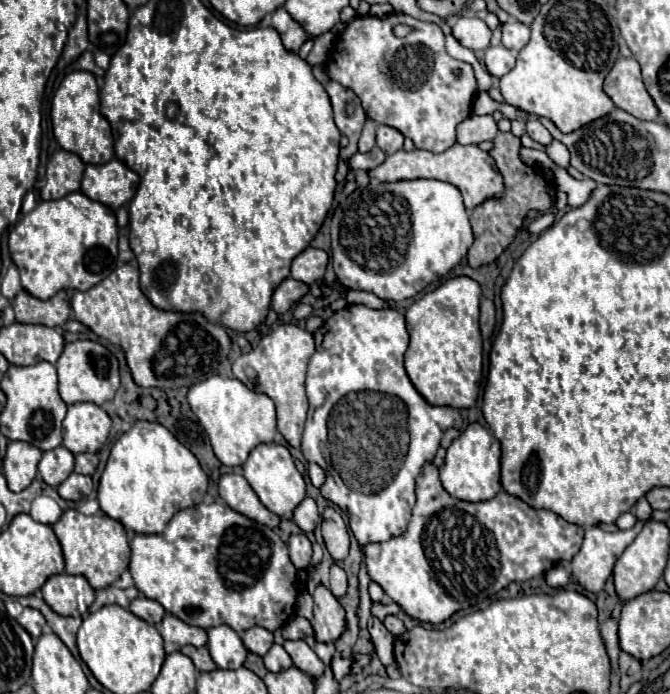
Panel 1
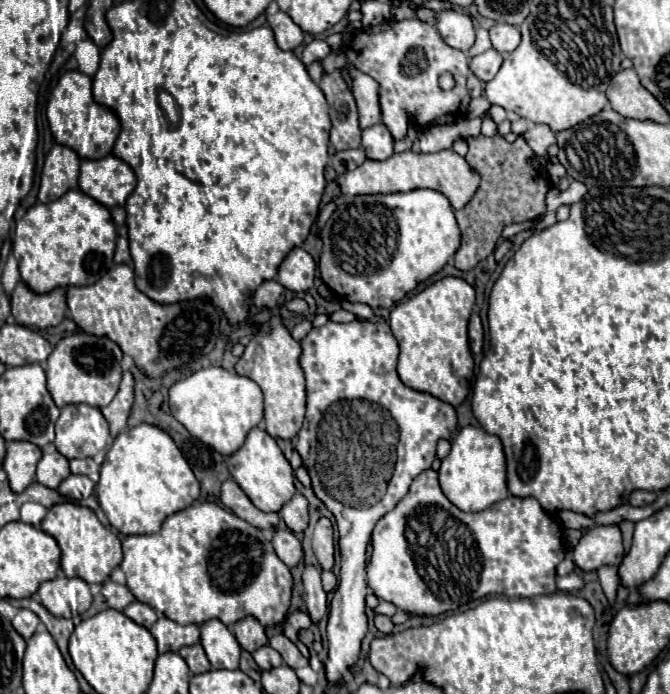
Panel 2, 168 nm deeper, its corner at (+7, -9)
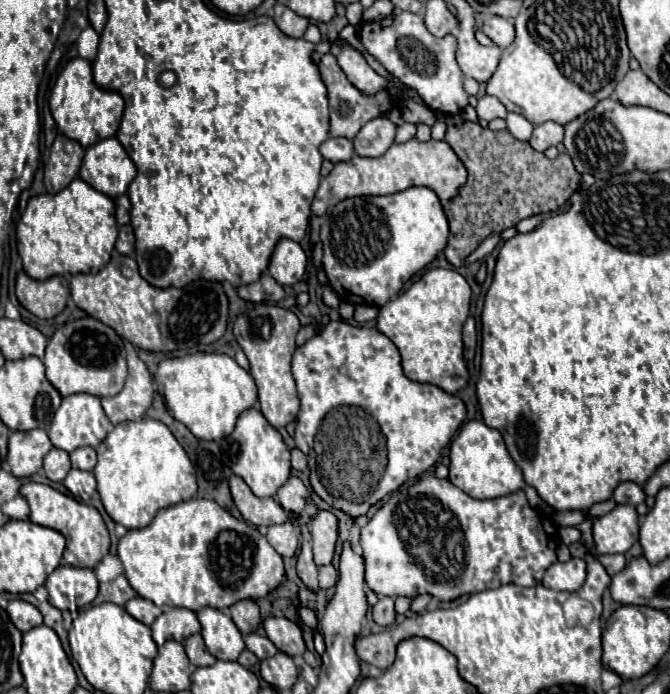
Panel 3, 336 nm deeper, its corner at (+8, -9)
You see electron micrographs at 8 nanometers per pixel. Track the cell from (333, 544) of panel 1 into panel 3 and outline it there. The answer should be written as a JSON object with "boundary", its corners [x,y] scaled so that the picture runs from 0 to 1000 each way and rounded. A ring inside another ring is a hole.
{"boundary":[[[476,736],[473,745],[461,756],[464,765],[464,782],[467,782],[467,800],[470,811],[491,814],[500,797],[500,780],[503,780],[503,745],[491,736]]]}

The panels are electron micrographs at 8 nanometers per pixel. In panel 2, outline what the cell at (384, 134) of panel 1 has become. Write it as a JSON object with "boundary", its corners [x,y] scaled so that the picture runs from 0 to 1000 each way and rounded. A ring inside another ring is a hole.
{"boundary":[[[573,177],[555,180],[540,189],[540,212],[549,229],[573,232],[588,220],[588,200]]]}

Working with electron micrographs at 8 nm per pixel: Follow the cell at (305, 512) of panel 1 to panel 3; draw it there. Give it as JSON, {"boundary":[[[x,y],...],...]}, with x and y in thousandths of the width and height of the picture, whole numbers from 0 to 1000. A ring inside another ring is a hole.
{"boundary":[[[434,687],[410,713],[410,719],[416,722],[416,728],[428,736],[428,739],[440,739],[446,742],[455,733],[461,707],[452,699],[452,693],[446,687]]]}

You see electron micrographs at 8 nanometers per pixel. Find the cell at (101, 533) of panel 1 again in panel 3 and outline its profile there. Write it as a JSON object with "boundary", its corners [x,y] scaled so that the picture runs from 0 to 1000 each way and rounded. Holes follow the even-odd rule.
{"boundary":[[[40,696],[31,702],[31,713],[40,719],[43,731],[46,731],[46,742],[43,748],[55,756],[73,759],[88,765],[97,780],[97,797],[94,797],[94,808],[106,817],[124,817],[124,820],[142,820],[151,805],[163,797],[166,780],[163,780],[163,765],[148,742],[148,736],[136,728],[118,725],[109,716],[100,716],[88,707],[82,707],[73,699],[61,699],[61,696]]]}

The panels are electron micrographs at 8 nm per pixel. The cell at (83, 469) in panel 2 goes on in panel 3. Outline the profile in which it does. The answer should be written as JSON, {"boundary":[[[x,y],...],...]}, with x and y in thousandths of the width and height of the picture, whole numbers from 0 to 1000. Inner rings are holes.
{"boundary":[[[121,644],[121,647],[112,647],[106,653],[106,670],[112,676],[124,676],[124,679],[139,679],[145,667],[145,653],[139,644]]]}

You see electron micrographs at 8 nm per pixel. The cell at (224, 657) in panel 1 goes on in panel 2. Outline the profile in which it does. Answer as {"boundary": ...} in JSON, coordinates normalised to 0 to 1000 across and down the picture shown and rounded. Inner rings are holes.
{"boundary":[[[313,892],[299,901],[301,906],[301,932],[316,955],[316,961],[340,961],[355,964],[361,932],[352,924],[349,912],[325,892]]]}

